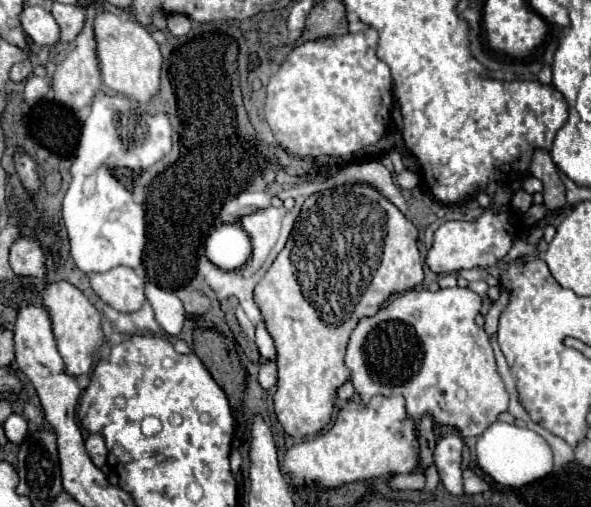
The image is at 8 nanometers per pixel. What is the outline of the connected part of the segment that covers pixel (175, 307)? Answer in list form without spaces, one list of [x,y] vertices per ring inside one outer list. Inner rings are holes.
[[[149,282],[145,284],[145,296],[155,310],[155,318],[161,324],[161,328],[167,334],[177,336],[185,322],[185,310],[183,310],[181,300],[175,294],[171,294],[155,284],[149,284]]]

